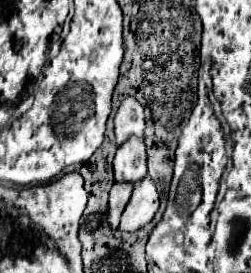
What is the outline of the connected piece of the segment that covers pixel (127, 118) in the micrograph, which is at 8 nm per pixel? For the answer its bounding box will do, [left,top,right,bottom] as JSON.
[114,97,144,147]

